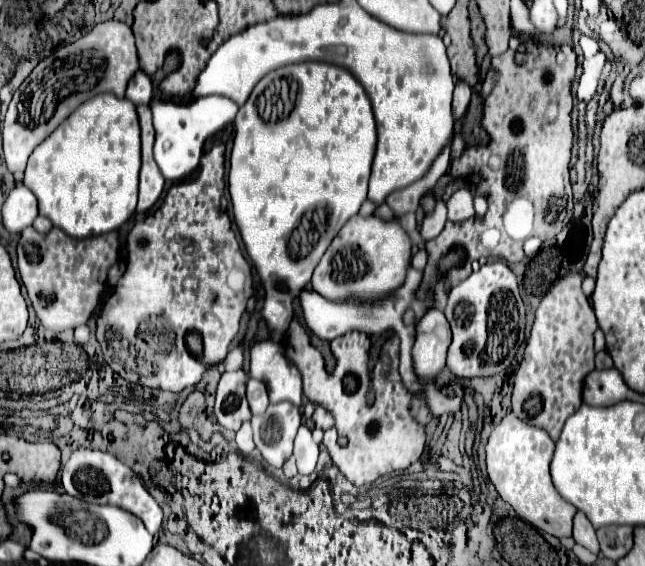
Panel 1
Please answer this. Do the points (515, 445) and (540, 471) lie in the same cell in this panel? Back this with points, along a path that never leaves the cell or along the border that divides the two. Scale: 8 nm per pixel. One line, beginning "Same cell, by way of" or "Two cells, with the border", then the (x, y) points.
Same cell, by way of (524, 462)

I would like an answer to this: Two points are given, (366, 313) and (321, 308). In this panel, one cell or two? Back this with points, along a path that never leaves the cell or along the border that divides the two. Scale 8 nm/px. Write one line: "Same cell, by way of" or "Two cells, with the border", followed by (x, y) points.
Same cell, by way of (344, 313)

